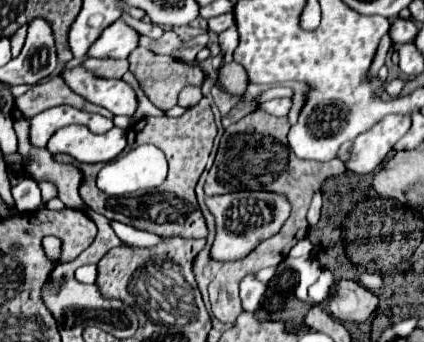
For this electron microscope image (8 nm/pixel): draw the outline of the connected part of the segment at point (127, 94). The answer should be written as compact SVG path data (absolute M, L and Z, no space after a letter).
M82 67L66 69L66 71L62 71L62 77L70 85L72 91L76 91L78 95L82 95L90 103L106 107L114 115L132 115L136 111L136 95L130 89L130 85L126 85L122 79L118 79L118 81L116 79L100 79L100 77L92 75L92 73L88 73L88 71L84 71Z

